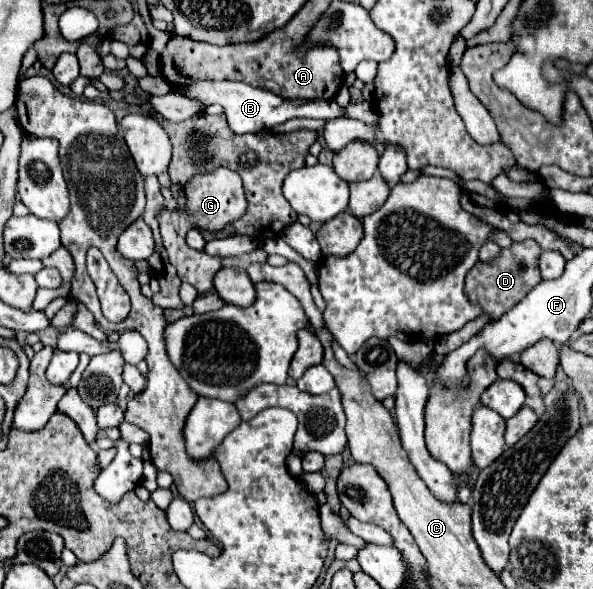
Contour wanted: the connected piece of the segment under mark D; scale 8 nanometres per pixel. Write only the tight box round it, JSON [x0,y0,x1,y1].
[466,240,542,318]

